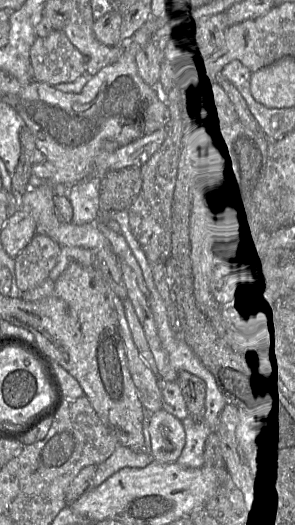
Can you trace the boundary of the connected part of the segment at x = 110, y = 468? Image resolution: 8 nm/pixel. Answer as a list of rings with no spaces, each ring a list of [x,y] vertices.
[[[118,445],[107,460],[97,465],[96,472],[90,481],[89,489],[98,487],[122,468],[144,468],[153,460],[153,456],[145,451],[136,452],[123,445]]]

